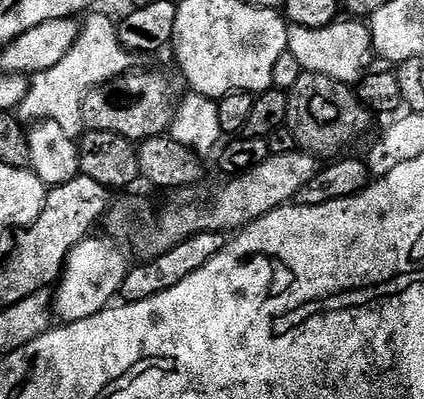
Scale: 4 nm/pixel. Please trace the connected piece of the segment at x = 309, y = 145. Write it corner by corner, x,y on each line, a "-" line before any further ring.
302,71
293,88
288,89
288,104
284,119
293,132
296,143
310,154
337,152
345,148
356,136
365,132
371,113
348,84
338,84
329,76

